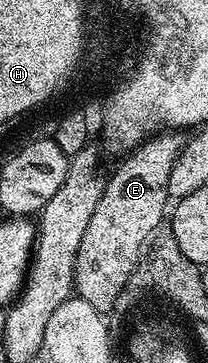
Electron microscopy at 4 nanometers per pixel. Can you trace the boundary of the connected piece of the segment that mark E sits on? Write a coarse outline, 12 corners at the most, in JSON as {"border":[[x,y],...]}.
{"border":[[181,133],[109,175],[80,240],[77,297],[114,310],[168,214]]}

